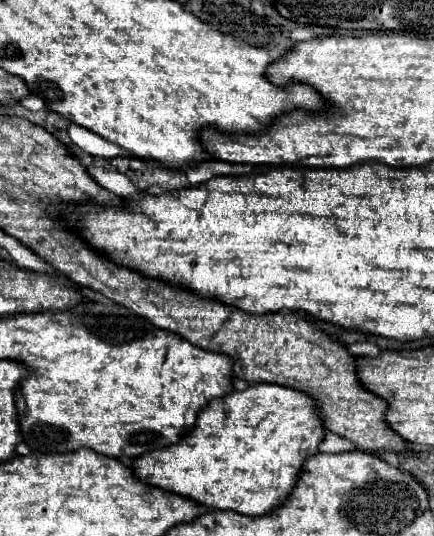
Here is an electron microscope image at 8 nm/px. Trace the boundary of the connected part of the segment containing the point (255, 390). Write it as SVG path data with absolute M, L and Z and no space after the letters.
M249 385L245 391L233 391L221 401L211 401L205 413L201 413L201 419L197 419L195 429L181 439L181 443L141 455L135 459L133 469L141 481L171 493L187 495L209 509L231 509L243 515L263 515L277 509L285 497L291 495L305 459L319 453L319 443L325 435L327 429L313 397L279 385Z

